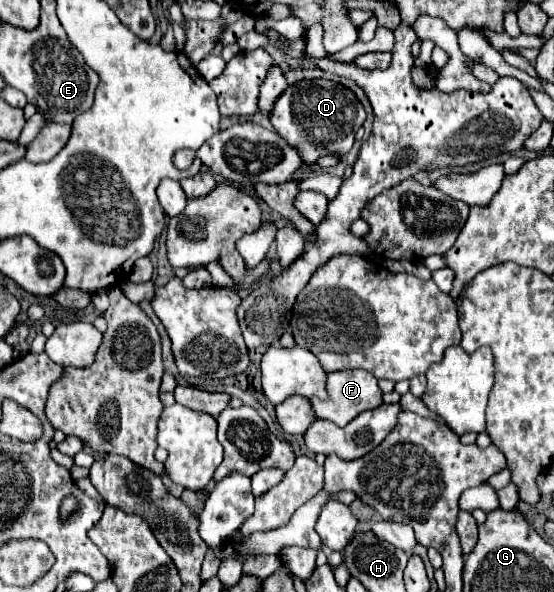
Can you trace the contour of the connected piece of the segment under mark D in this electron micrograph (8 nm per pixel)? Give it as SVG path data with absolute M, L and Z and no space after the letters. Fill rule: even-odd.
M299 80L283 90L279 100L275 100L269 122L275 132L279 132L291 146L299 148L305 164L315 164L319 156L337 154L343 156L351 150L355 132L365 122L365 108L353 94L333 80Z

